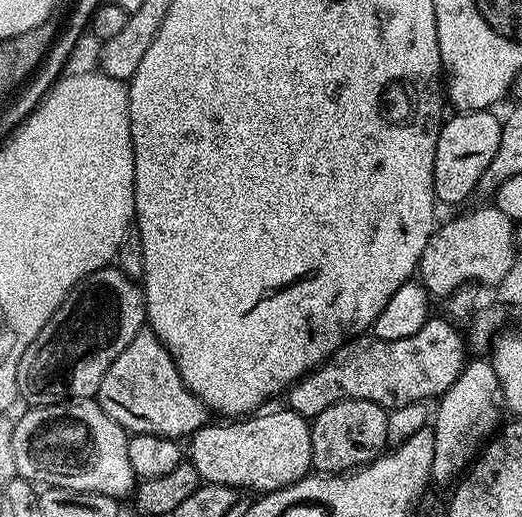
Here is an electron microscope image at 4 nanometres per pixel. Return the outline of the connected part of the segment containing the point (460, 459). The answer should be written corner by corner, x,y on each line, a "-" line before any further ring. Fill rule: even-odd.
470,359
459,378
448,388
442,397
438,399
435,422
432,423
432,430
435,434
434,457
432,458
432,483
439,486
450,487
454,485
460,476
472,465
473,460
480,453
482,446
489,437
492,437
500,427
501,412
504,413
504,392
498,375
495,374
492,361

